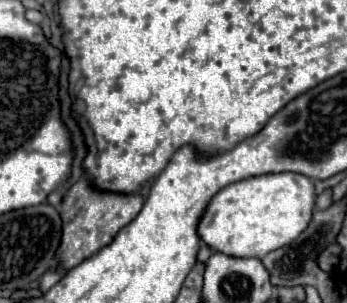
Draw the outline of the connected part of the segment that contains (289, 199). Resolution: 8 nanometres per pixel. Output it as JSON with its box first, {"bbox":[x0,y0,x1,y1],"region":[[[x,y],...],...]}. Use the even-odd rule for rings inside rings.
{"bbox":[198,173,316,259],"region":[[[268,173],[268,175],[248,177],[248,179],[242,179],[224,187],[212,197],[204,217],[200,219],[198,233],[214,251],[226,253],[230,257],[262,259],[266,253],[276,251],[288,245],[290,241],[294,241],[308,227],[312,211],[314,211],[314,199],[316,199],[314,183],[302,173]]]}

